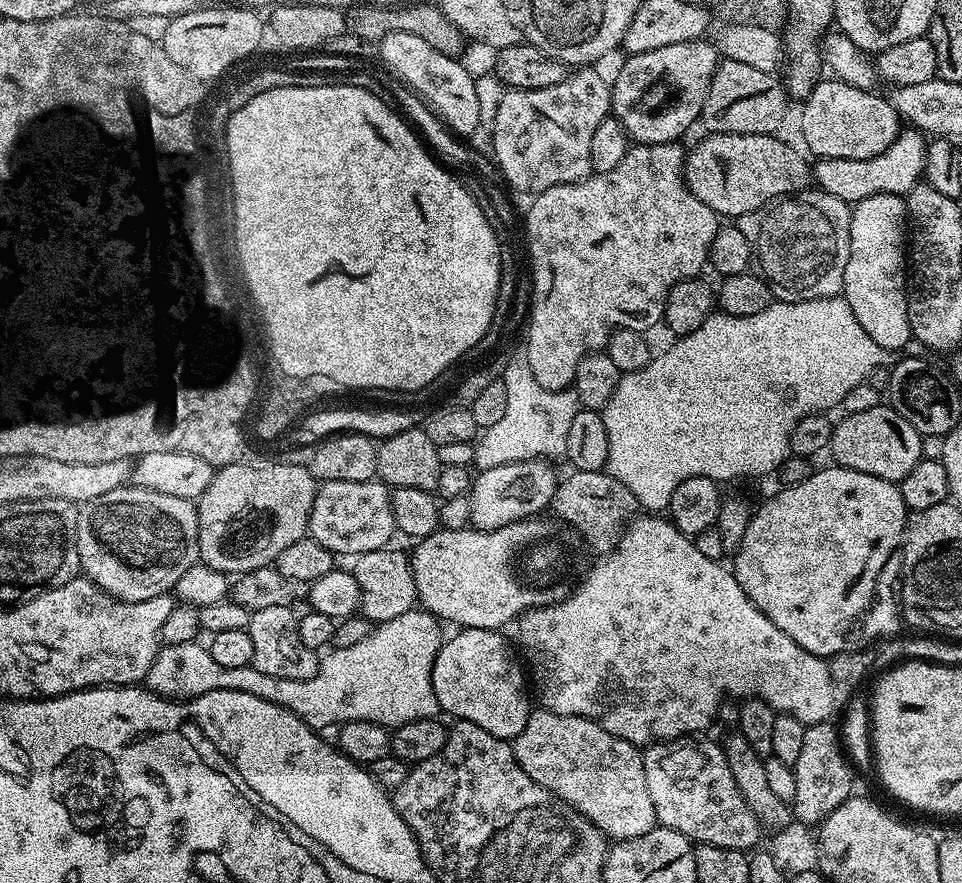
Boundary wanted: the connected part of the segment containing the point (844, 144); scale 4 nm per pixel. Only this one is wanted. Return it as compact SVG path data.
M821 79L803 101L800 132L813 157L829 160L869 160L888 151L902 131L902 121L891 99L875 96L872 90L855 88L845 80Z

